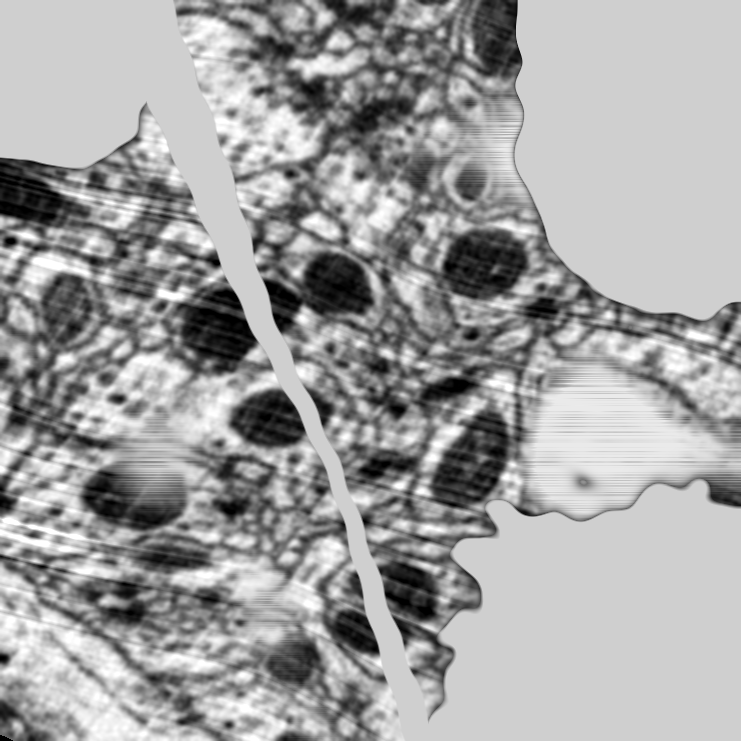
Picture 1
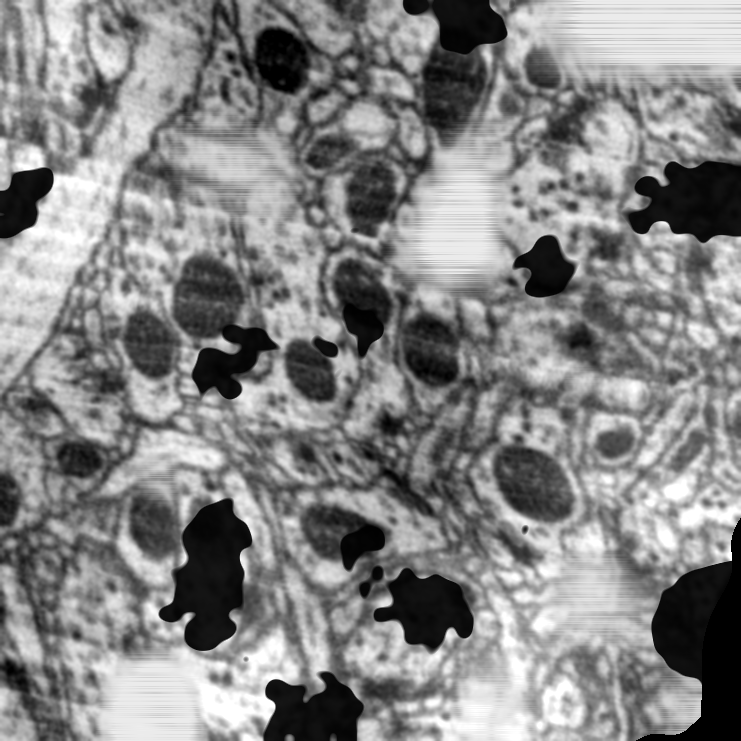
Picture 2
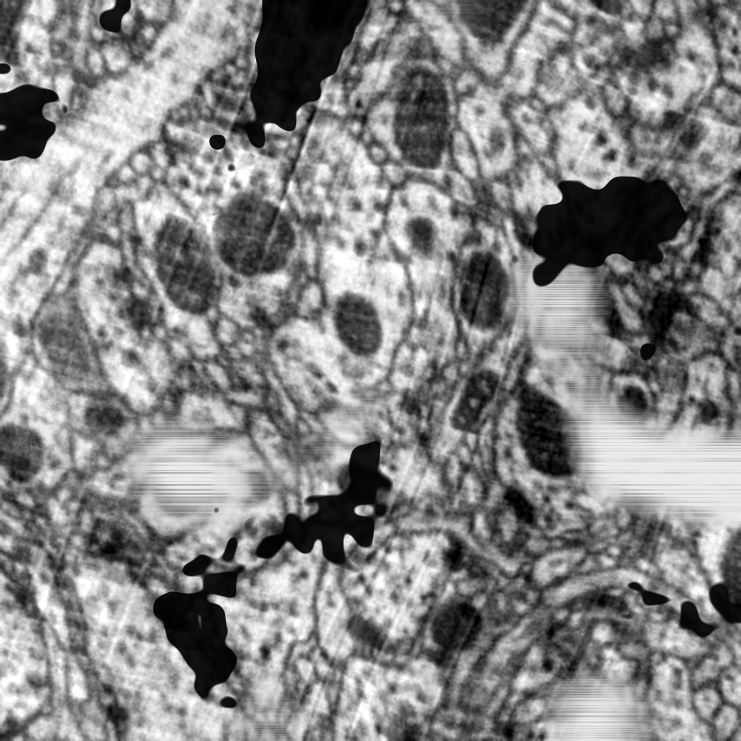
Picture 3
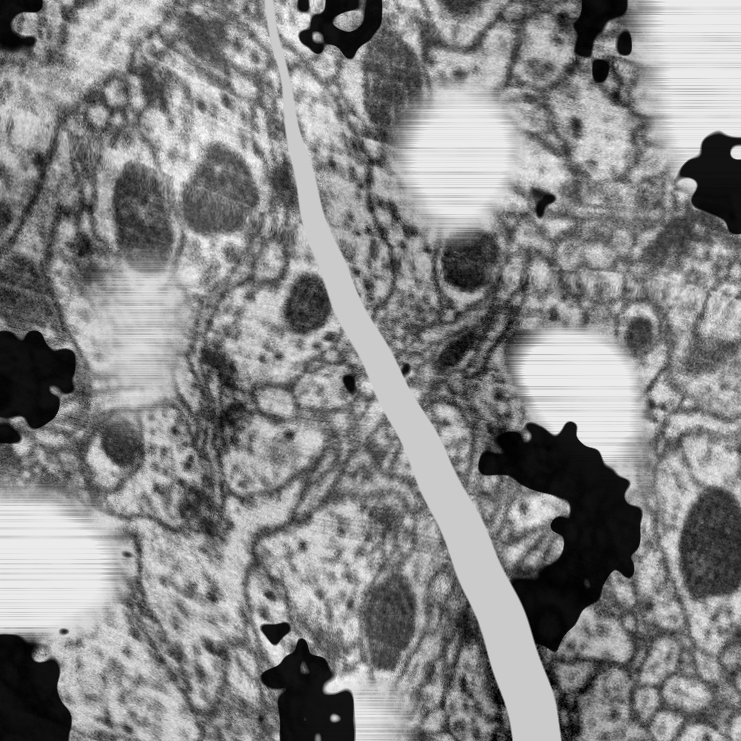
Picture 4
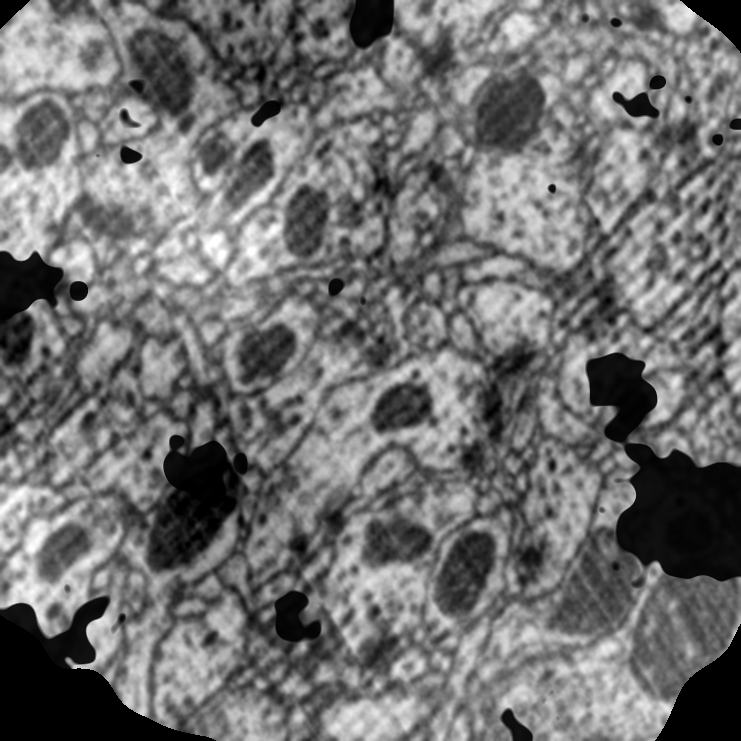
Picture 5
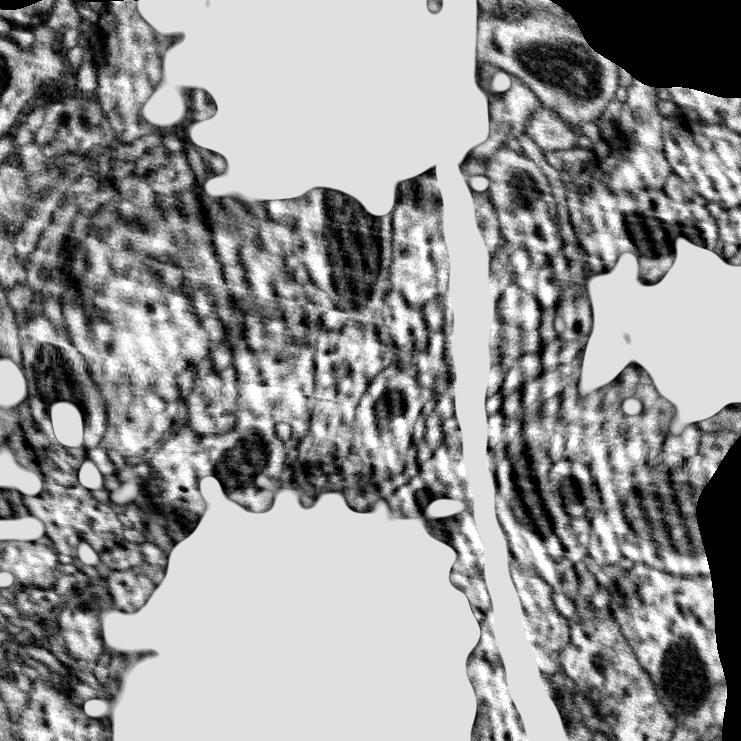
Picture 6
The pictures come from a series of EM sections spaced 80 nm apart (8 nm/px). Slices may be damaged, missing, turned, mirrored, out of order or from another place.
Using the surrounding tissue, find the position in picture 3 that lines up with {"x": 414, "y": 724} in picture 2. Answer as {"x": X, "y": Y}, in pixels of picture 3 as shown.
{"x": 387, "y": 675}

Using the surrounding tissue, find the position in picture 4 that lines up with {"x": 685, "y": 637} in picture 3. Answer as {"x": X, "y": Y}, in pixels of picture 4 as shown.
{"x": 627, "y": 639}

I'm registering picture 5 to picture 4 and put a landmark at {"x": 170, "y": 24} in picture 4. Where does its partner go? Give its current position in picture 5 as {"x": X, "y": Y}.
{"x": 330, "y": 688}

